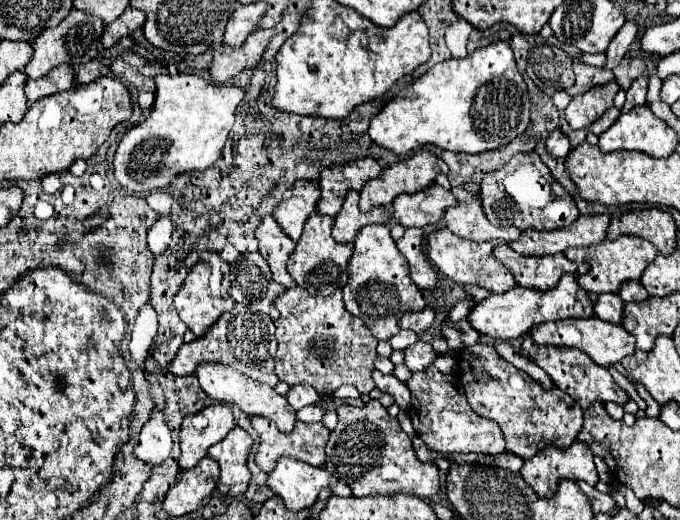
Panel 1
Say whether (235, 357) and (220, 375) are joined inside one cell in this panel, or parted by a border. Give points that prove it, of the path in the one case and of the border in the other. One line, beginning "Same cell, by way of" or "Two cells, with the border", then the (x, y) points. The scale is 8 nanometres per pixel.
Two cells, with the border (196, 374), (197, 368), (201, 364), (214, 362), (230, 366), (243, 374), (243, 376), (251, 378), (251, 380), (274, 387)

